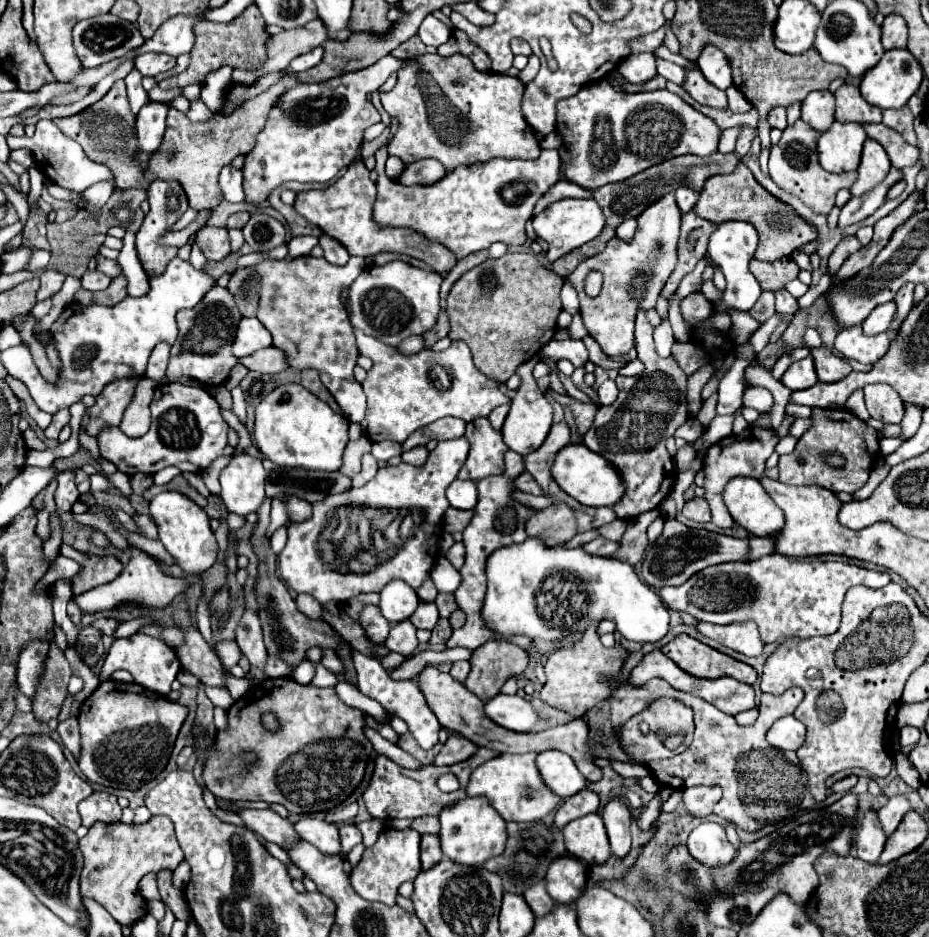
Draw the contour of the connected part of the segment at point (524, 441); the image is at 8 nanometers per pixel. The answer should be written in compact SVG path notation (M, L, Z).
M531 359L531 361L523 363L517 369L517 375L521 377L521 385L519 385L519 389L515 391L515 395L511 399L511 409L509 409L509 413L505 417L505 423L503 423L503 429L501 429L505 445L511 451L519 453L519 455L527 455L527 453L539 449L541 443L545 441L549 429L551 429L551 423L553 423L553 407L549 405L545 393L539 391L537 383L535 383L535 379L531 375L531 371L533 371L533 367L535 367L537 361L539 359Z

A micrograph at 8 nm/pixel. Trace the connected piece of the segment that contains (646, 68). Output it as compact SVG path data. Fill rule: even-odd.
M635 53L623 59L617 67L619 75L629 83L645 83L657 75L653 53Z

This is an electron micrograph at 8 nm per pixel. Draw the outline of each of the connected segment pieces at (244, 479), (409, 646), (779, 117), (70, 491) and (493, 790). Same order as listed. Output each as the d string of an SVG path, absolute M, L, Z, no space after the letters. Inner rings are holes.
M233 455L221 471L221 501L229 513L247 515L259 509L265 497L265 469L261 459L251 455Z
M409 619L401 621L401 623L395 623L391 627L391 633L389 633L385 645L391 651L395 651L395 653L399 653L399 655L403 655L403 657L409 659L413 655L413 651L417 649L417 645L419 645L419 641L415 637L415 631L417 629L415 629L415 625Z
M775 107L775 109L771 109L771 111L769 111L769 123L771 123L771 127L785 129L785 127L787 127L785 109L783 109L783 107Z
M65 469L59 473L57 477L57 491L55 491L55 503L57 509L63 511L71 511L71 505L79 499L79 491L75 485L75 469Z
M535 753L525 755L499 755L487 763L483 763L477 771L471 773L469 785L465 789L467 797L487 797L489 805L505 819L505 821L535 821L543 819L555 807L559 807L561 797L551 793L535 767Z

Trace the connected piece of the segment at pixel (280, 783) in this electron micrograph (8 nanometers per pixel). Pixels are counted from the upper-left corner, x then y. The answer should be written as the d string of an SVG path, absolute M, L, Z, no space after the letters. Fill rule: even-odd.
M279 677L279 679L265 679L235 701L228 711L228 723L225 729L217 729L215 743L211 747L211 755L207 759L207 765L203 769L203 783L215 797L237 801L267 801L267 803L281 803L289 813L319 813L319 811L331 811L339 807L347 797L361 785L367 769L367 761L375 757L371 741L363 735L365 727L365 715L359 709L347 707L335 693L333 687L319 689L313 685L299 685L291 677ZM265 711L273 711L279 717L289 717L289 723L283 723L283 727L277 733L269 733L263 729L259 721L259 715ZM245 751L255 751L259 755L259 763L243 769L241 755Z

